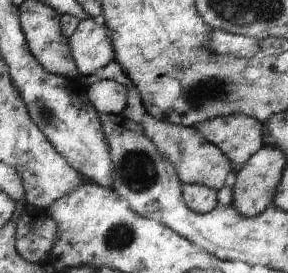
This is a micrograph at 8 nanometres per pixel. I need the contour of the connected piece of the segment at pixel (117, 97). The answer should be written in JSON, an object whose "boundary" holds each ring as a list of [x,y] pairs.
{"boundary":[[[115,79],[97,81],[85,93],[97,112],[123,115],[128,108],[127,87]]]}

